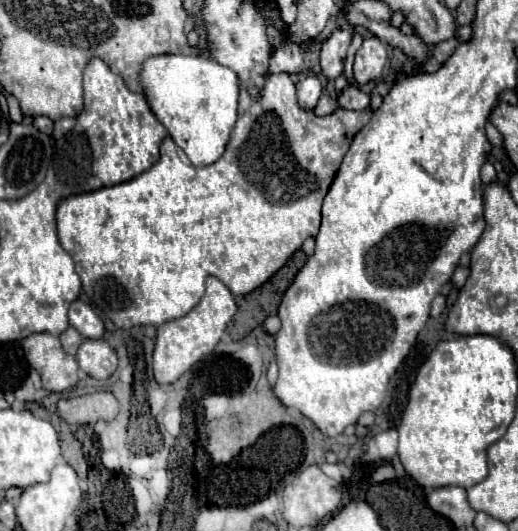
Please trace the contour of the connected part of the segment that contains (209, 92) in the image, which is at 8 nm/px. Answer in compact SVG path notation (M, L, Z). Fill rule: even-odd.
M165 54L149 58L143 64L141 78L153 114L163 122L173 142L187 154L191 164L209 166L217 162L237 122L237 74L207 56Z

